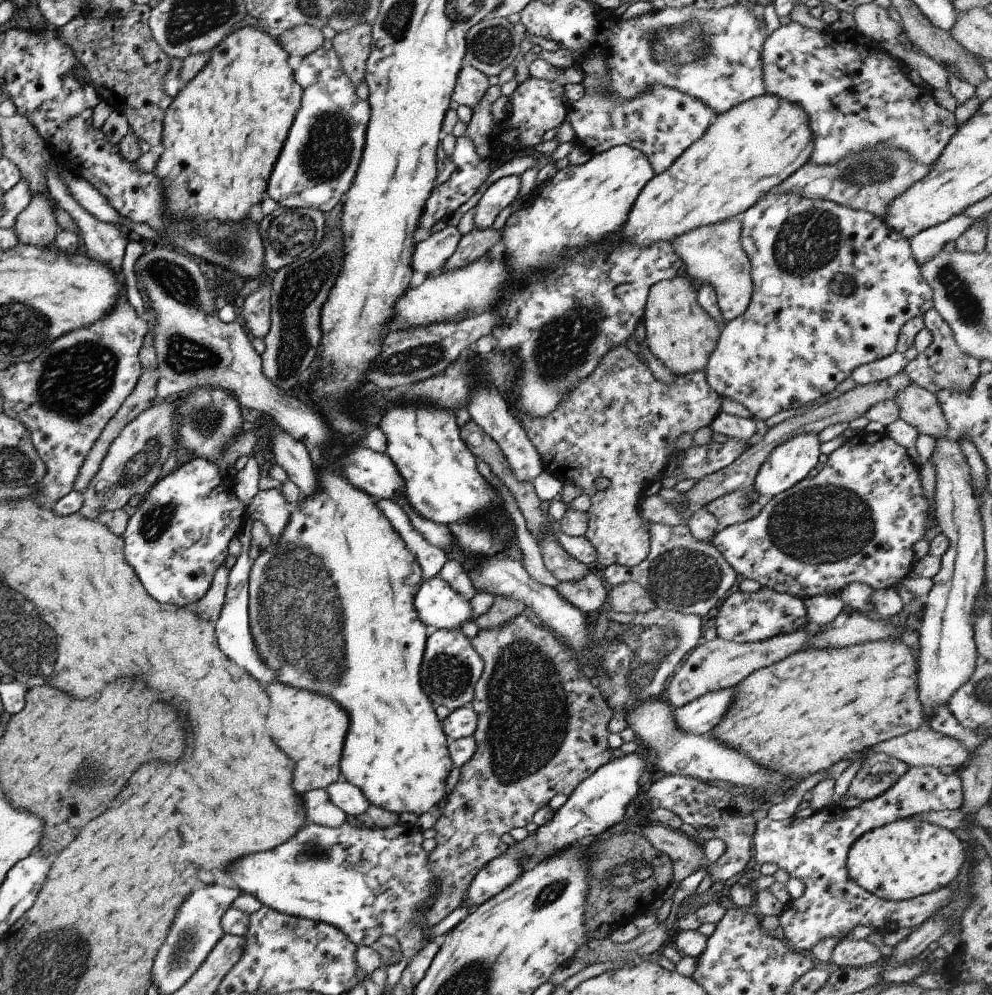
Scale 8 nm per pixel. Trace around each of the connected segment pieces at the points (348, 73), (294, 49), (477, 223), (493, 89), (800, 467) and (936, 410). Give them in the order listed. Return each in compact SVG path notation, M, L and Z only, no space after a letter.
M359 23L349 30L335 33L331 39L333 52L338 56L341 72L353 87L364 80L365 59L371 50L371 24Z
M301 25L290 28L277 36L277 40L288 56L298 56L302 59L321 47L321 31L311 25Z
M508 175L488 186L475 206L474 228L489 229L498 212L507 206L519 192L519 176Z
M490 86L481 100L472 108L472 115L465 127L464 135L471 141L481 160L486 160L491 154L490 134L495 124L490 113L490 106L499 95L500 86Z
M797 433L788 438L784 443L778 444L767 455L767 458L758 468L758 473L754 476L753 487L763 498L763 501L791 488L796 482L803 480L807 472L822 459L821 444L819 443L818 434L815 433Z
M909 383L896 392L893 402L898 408L898 418L915 427L918 434L927 434L935 440L947 437L948 426L934 393Z

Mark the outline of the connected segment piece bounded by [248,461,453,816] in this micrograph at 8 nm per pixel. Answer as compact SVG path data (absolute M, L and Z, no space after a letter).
M329 461L328 464L329 466L324 469L317 469L314 466L318 489L312 495L299 498L298 505L292 506L290 510L282 533L252 562L248 574L250 635L259 658L274 671L275 681L294 689L329 697L334 703L342 706L348 718L348 727L339 761L341 778L358 788L369 805L397 814L415 812L419 816L431 806L443 802L446 796L445 778L453 767L447 748L448 740L441 730L440 720L435 715L435 706L422 691L418 677L426 638L430 631L420 621L412 605L414 594L421 584L418 583L421 569L401 536L381 514L374 498L350 485L333 461Z

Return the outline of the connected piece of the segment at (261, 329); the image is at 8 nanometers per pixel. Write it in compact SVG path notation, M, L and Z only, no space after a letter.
M267 274L255 292L241 304L238 319L253 338L263 338L270 327L270 276Z

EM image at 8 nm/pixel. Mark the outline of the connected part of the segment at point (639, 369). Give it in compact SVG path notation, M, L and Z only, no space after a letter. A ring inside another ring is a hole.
M621 345L616 349L610 350L607 354L603 355L601 362L595 367L595 370L588 376L585 377L585 380L579 381L576 383L574 388L570 391L566 398L563 401L560 401L558 407L550 412L547 416L544 417L528 417L523 413L518 413L515 418L522 426L522 429L525 431L529 442L534 446L534 449L539 453L542 470L549 471L549 474L552 474L555 478L558 478L563 484L571 482L576 486L581 488L581 492L586 494L590 498L590 507L586 510L588 514L587 528L584 537L593 545L593 548L596 550L596 562L599 562L601 566L608 567L609 565L623 565L626 567L632 567L637 563L640 563L642 560L645 560L649 550L649 541L648 541L648 522L645 519L642 519L639 513L639 504L641 503L642 492L645 489L645 486L649 482L655 480L661 480L663 478L662 472L664 471L664 466L666 465L666 458L675 450L675 440L677 436L687 432L693 434L698 428L702 426L707 426L710 422L716 417L716 414L720 411L721 398L713 389L706 383L704 377L704 371L695 371L692 373L687 373L684 375L674 375L675 381L673 385L665 385L655 379L650 371L647 369L647 365L643 364L641 358L638 358L625 346ZM597 478L607 478L609 480L609 485L604 490L597 490L595 488L595 480Z

